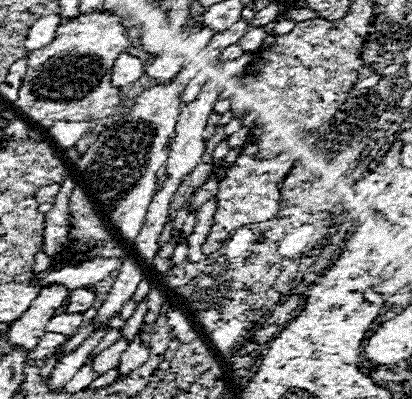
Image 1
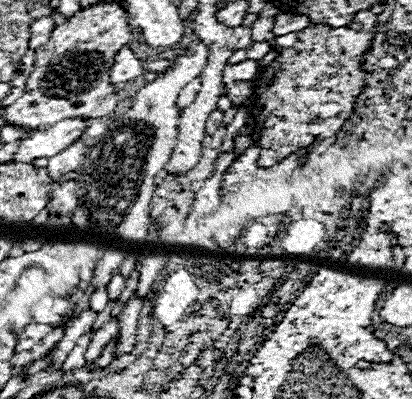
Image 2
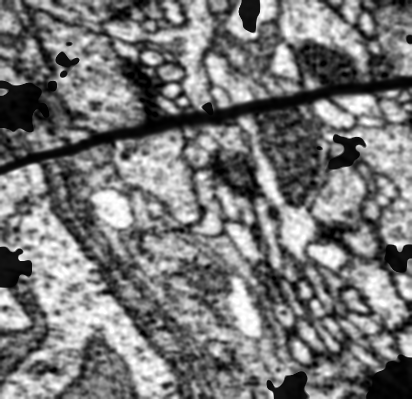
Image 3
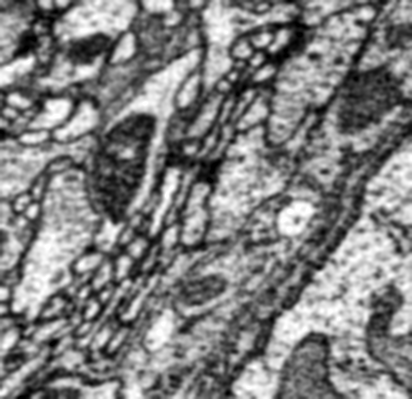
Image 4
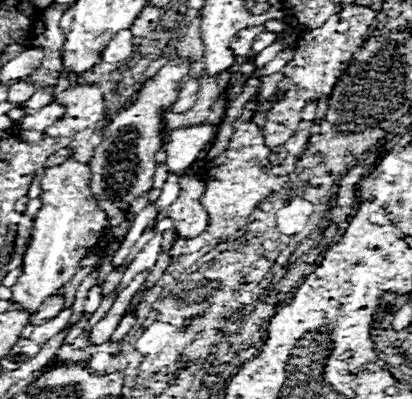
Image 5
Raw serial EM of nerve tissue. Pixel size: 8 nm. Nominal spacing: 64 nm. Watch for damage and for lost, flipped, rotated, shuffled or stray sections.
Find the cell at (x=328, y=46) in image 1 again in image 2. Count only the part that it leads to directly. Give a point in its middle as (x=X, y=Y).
(x=306, y=95)

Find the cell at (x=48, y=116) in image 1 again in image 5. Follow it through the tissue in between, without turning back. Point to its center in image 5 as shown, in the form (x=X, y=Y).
(x=111, y=3)

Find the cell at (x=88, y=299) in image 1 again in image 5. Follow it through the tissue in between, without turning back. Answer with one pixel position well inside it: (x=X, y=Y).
(x=54, y=305)

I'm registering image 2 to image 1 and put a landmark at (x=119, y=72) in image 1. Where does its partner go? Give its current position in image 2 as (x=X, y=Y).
(x=120, y=71)

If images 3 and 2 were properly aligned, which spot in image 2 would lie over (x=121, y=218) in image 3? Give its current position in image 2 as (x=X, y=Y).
(x=292, y=241)

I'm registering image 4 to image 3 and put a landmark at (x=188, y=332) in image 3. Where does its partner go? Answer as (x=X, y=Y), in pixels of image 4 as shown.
(x=222, y=340)

